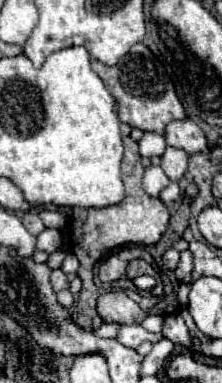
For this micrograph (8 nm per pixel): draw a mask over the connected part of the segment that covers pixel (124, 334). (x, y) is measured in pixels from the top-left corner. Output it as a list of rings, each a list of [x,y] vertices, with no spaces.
[[[120,326],[118,328],[118,336],[116,340],[128,348],[138,348],[144,340],[150,340],[150,342],[158,342],[162,338],[162,334],[150,334],[146,332],[142,326]]]

